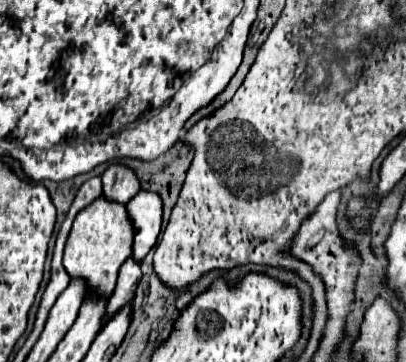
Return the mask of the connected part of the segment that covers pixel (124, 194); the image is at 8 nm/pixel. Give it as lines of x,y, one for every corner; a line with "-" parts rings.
111,164
103,172
103,196
109,196
115,202
127,204
129,198
137,194
137,190
141,190
141,184
135,170
131,170
129,166

